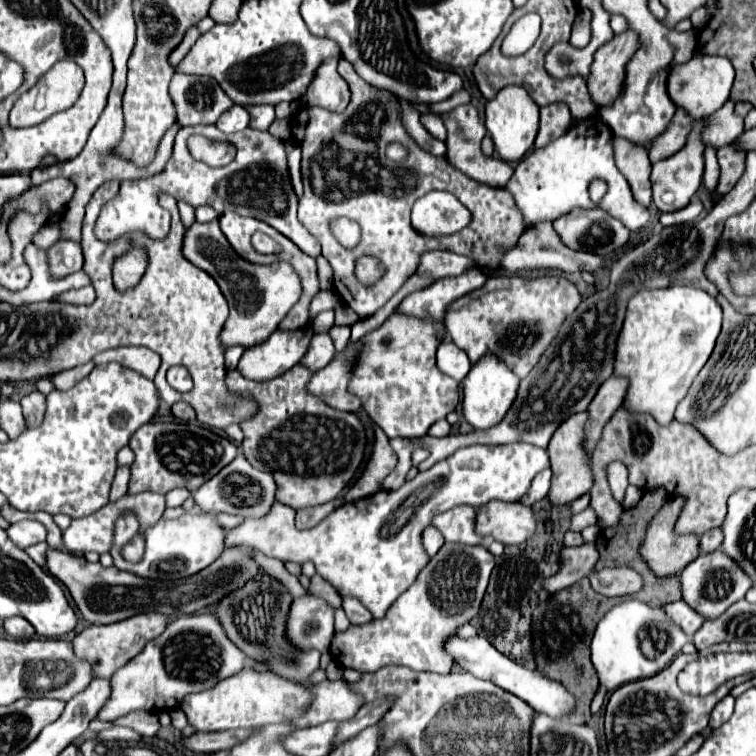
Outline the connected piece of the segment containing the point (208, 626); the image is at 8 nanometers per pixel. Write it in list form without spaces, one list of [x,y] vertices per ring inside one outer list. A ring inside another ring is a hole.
[[[213,613],[177,617],[111,677],[111,695],[99,711],[99,719],[113,721],[137,709],[169,711],[177,707],[185,695],[213,689],[221,679],[239,673],[245,663],[247,655],[225,635],[225,629]]]

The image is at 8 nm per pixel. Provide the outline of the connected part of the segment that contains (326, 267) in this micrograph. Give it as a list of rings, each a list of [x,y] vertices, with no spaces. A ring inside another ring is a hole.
[[[317,257],[317,267],[319,267],[319,279],[321,279],[321,289],[329,289],[333,281],[333,271],[331,265],[327,263],[325,257]]]

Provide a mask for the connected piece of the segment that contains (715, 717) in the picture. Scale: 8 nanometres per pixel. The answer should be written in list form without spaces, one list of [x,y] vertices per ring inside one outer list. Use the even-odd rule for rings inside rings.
[[[727,695],[723,701],[719,701],[711,713],[711,719],[709,719],[709,727],[711,729],[717,729],[721,727],[725,721],[729,721],[729,717],[733,715],[733,705],[735,705],[735,697],[733,695]]]

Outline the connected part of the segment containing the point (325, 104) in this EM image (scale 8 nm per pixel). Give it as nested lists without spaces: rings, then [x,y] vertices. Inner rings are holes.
[[[329,57],[319,65],[311,85],[307,87],[307,93],[303,95],[303,103],[335,113],[345,111],[349,105],[349,87],[337,73],[337,61],[339,57]]]

